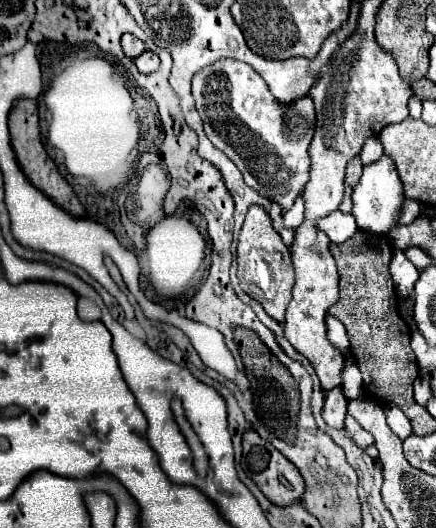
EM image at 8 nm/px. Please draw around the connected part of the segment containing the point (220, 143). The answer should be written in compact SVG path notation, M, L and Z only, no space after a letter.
M219 59L199 71L193 77L193 93L197 111L205 123L205 133L209 141L221 149L231 161L237 163L239 171L243 173L243 179L249 187L257 189L261 195L265 195L271 201L277 201L283 209L291 207L295 201L295 195L299 195L309 179L309 143L313 139L315 131L315 111L309 97L301 97L295 103L281 105L273 99L273 95L267 91L267 83L257 75L257 71L237 59Z

